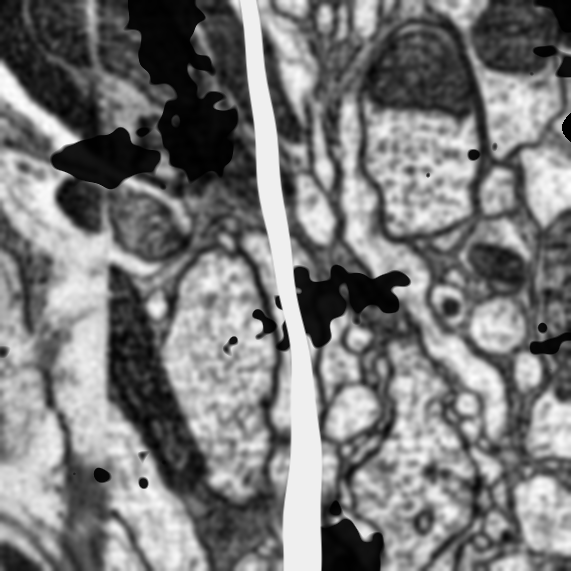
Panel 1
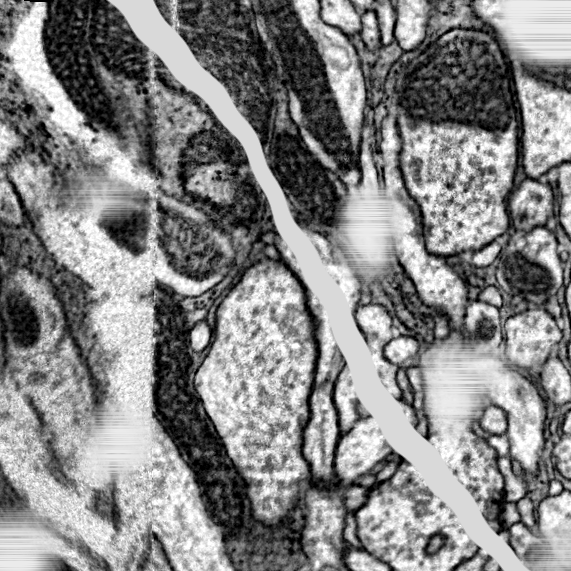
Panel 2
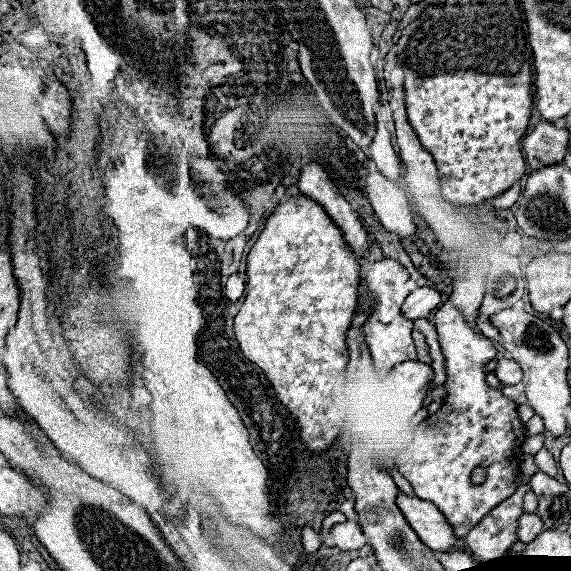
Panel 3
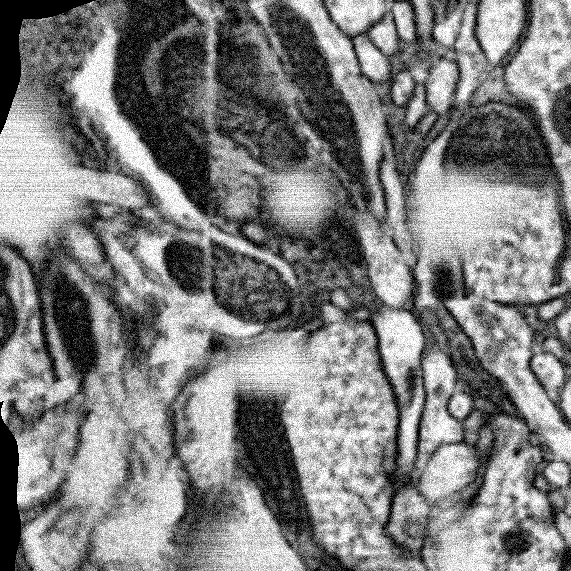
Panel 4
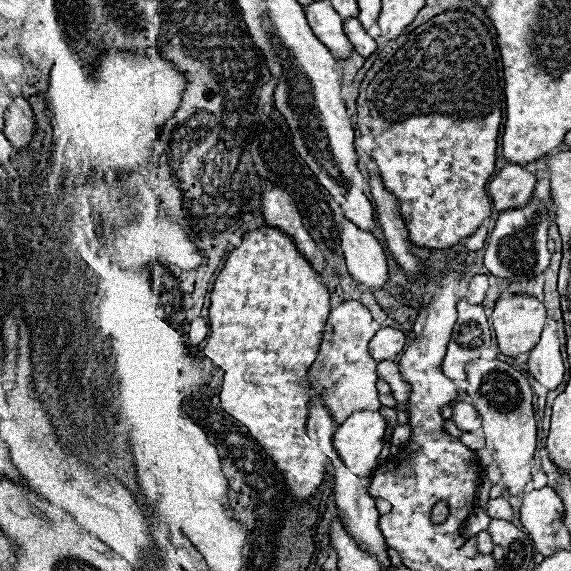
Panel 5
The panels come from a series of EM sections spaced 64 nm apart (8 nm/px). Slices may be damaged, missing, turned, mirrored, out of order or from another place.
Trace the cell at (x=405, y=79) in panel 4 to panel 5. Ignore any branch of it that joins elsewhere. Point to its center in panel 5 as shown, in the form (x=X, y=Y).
(x=365, y=45)

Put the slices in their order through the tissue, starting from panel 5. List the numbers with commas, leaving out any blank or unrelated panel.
5, 3, 2, 1, 4

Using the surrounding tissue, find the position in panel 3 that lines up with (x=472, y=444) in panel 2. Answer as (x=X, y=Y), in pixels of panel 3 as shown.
(x=492, y=395)

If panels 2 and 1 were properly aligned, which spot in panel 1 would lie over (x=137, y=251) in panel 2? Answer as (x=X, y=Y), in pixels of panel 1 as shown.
(x=91, y=229)

